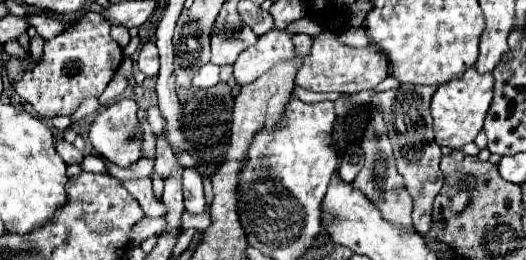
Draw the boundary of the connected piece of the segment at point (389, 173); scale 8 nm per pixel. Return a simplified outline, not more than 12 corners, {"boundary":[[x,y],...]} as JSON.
{"boundary":[[380,112],[364,132],[352,182],[384,220],[416,234]]}

